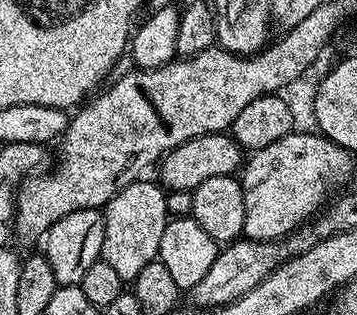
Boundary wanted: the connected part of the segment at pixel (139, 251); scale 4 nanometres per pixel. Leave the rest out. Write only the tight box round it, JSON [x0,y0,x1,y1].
[101,182,168,281]

